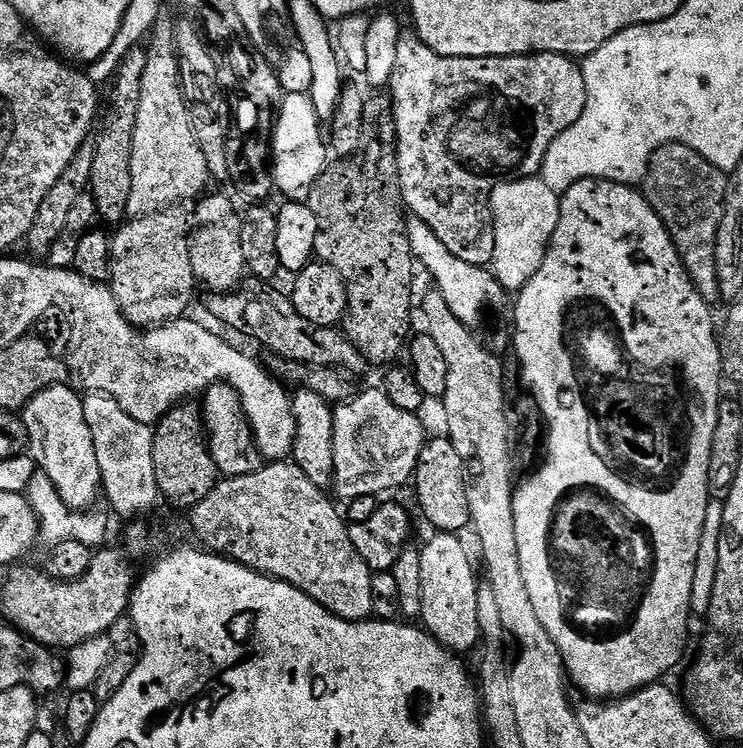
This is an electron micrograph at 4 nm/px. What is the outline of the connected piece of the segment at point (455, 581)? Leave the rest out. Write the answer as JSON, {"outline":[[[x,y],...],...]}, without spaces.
{"outline":[[[436,532],[419,549],[422,566],[422,610],[419,619],[423,627],[439,641],[444,648],[457,654],[465,654],[481,643],[478,626],[478,572],[472,569],[472,560],[464,549],[459,535],[450,532]]]}

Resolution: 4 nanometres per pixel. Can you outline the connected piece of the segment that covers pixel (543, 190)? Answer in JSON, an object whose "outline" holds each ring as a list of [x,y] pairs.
{"outline":[[[508,178],[492,192],[494,258],[490,271],[508,294],[519,294],[538,274],[560,217],[560,196],[539,178]]]}

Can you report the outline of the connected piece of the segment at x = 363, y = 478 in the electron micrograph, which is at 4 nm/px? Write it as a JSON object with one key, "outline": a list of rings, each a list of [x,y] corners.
{"outline":[[[379,387],[369,392],[357,391],[352,399],[343,401],[333,411],[334,474],[332,488],[344,502],[367,496],[379,497],[380,492],[400,488],[411,481],[426,443],[424,424],[415,412],[394,406]]]}

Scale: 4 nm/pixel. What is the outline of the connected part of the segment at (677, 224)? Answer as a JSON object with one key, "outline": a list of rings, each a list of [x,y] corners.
{"outline":[[[664,144],[652,155],[648,163],[648,173],[642,181],[644,197],[650,202],[650,206],[662,218],[670,238],[680,255],[680,261],[684,263],[684,269],[689,278],[694,282],[698,294],[710,306],[721,303],[720,287],[718,286],[718,262],[714,262],[714,246],[718,238],[718,226],[722,222],[722,206],[726,198],[727,175],[715,168],[698,150],[690,150],[685,144]]]}

